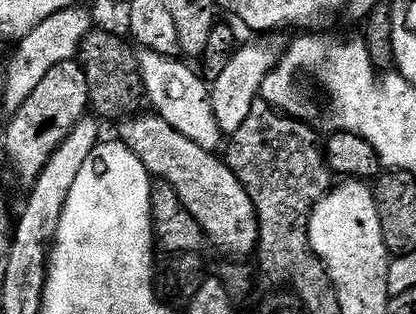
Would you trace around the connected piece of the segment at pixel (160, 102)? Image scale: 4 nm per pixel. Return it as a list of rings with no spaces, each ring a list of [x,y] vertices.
[[[145,49],[139,55],[139,60],[140,75],[144,81],[144,93],[150,106],[152,102],[151,109],[164,118],[166,124],[178,128],[178,132],[182,132],[182,136],[194,140],[194,144],[213,152],[219,151],[222,131],[214,116],[209,83],[199,73],[196,75],[187,66],[187,64],[189,65],[187,61],[179,62],[181,59],[176,56],[159,54],[154,50]]]

